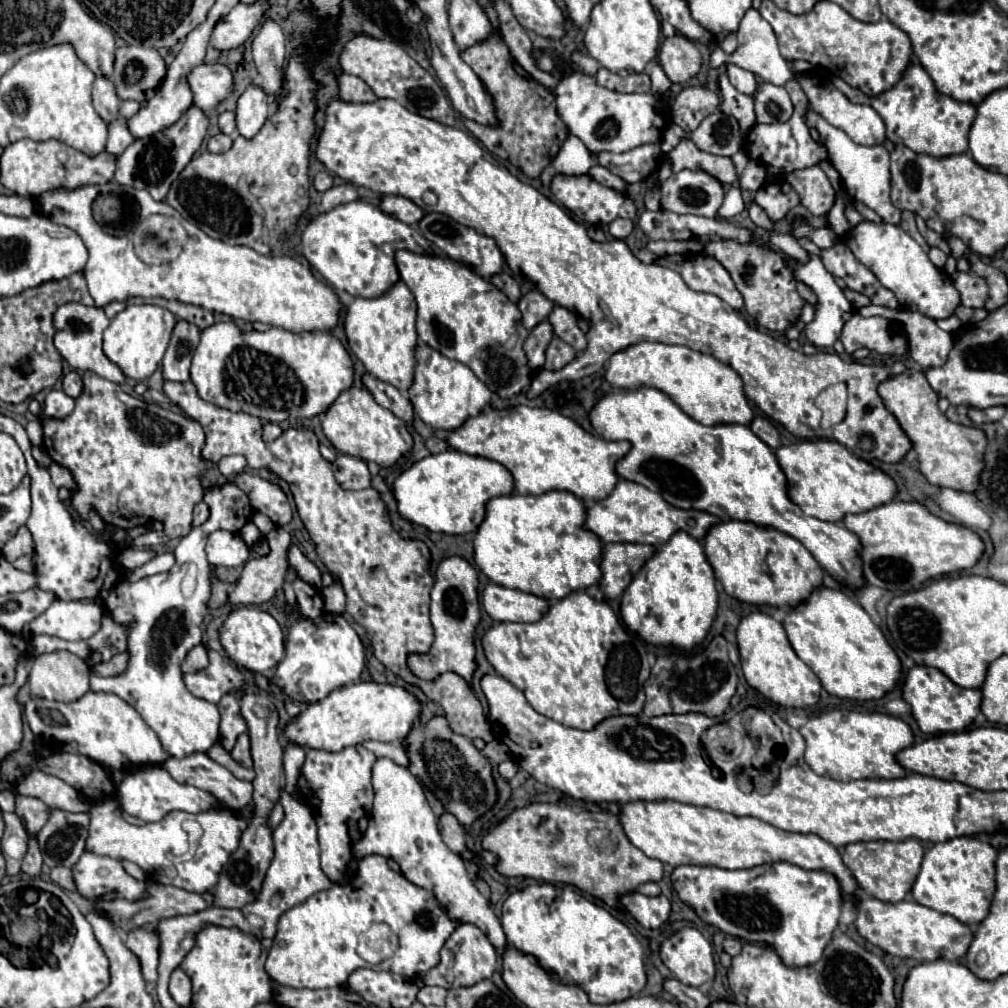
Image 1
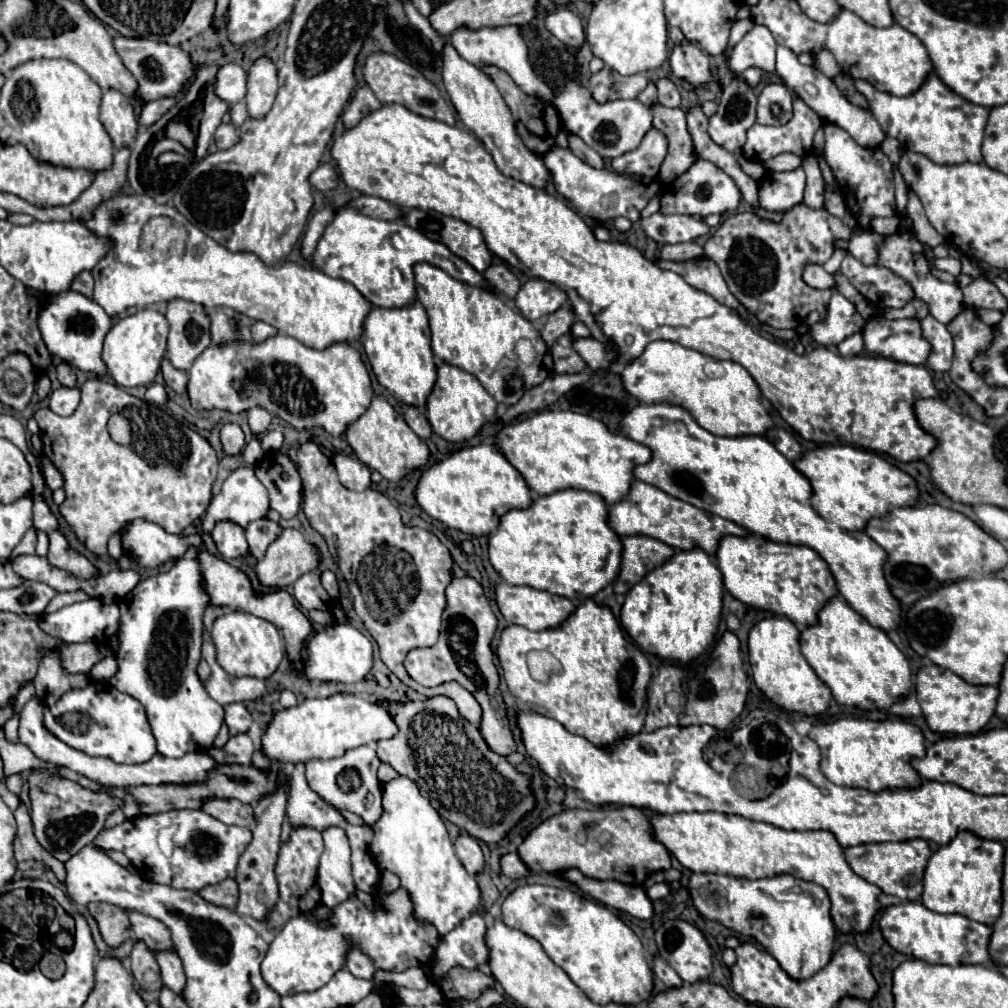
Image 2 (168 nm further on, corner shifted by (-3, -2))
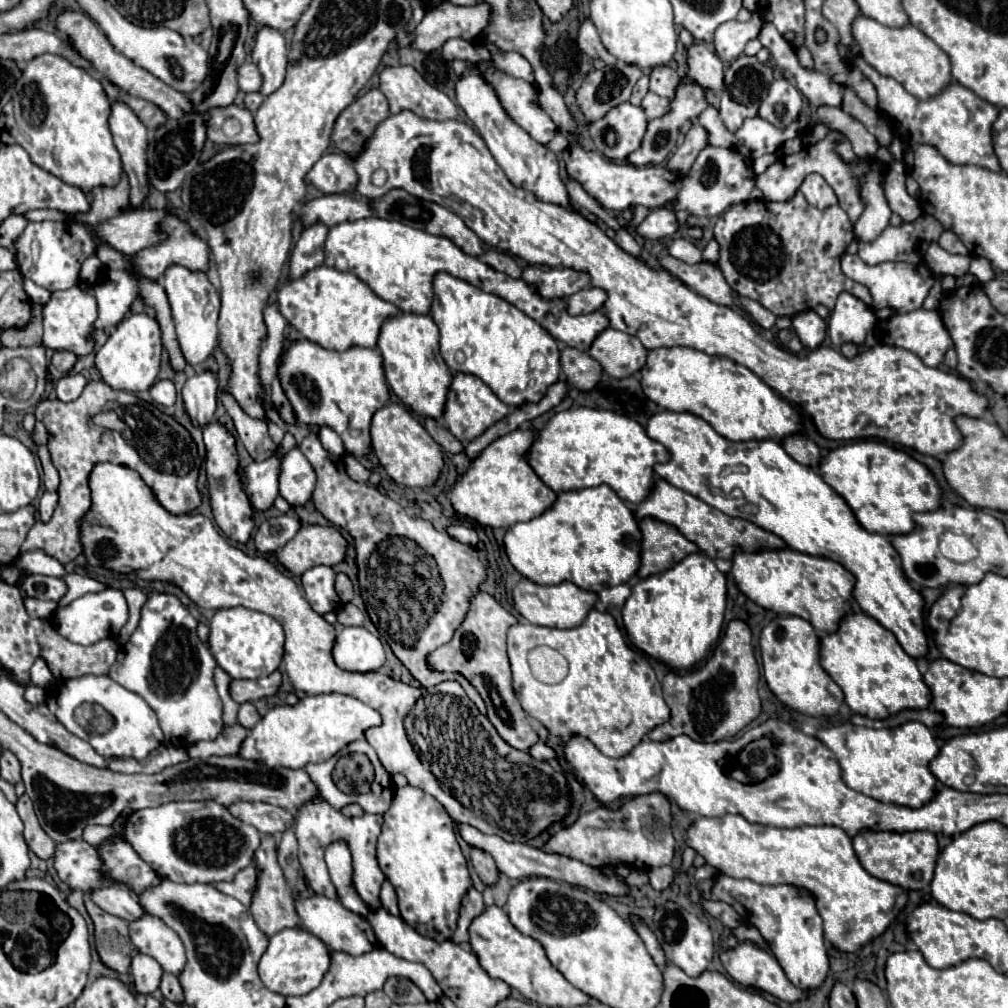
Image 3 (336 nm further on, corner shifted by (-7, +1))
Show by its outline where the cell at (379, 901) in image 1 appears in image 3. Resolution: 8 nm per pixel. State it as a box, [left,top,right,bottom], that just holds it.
[259,929,329,997]

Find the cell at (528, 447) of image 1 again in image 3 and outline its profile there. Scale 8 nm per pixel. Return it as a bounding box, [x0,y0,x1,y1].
[529,407,669,503]

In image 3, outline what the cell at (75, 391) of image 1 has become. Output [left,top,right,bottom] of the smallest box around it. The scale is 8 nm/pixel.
[51,351,77,373]

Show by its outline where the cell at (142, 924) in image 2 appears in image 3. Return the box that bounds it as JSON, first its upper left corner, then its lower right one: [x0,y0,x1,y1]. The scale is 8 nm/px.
[89,885,145,921]

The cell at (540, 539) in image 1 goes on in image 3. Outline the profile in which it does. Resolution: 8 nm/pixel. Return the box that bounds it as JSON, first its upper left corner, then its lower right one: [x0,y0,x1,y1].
[505,485,641,593]

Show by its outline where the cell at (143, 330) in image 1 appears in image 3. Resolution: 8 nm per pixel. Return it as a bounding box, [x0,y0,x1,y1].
[95,313,161,391]

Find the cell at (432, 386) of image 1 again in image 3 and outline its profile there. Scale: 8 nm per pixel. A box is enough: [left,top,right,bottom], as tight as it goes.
[443,373,509,443]

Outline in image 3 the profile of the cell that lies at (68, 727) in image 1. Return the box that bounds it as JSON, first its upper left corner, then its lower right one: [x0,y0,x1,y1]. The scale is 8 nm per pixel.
[47,675,163,759]

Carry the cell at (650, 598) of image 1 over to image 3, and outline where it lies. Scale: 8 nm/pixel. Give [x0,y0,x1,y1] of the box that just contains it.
[621,555,727,671]

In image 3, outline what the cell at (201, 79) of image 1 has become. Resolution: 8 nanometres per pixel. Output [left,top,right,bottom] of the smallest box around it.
[237,63,261,93]

